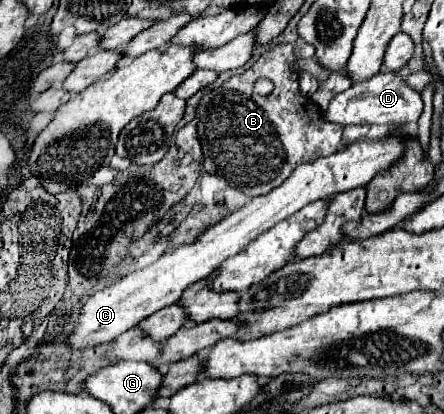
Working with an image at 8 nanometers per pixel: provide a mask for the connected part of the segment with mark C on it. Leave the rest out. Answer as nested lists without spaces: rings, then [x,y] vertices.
[[[378,138],[354,142],[338,154],[318,158],[316,162],[308,162],[306,166],[298,166],[298,170],[294,170],[294,174],[282,186],[274,188],[266,196],[254,198],[252,202],[228,214],[222,222],[214,224],[214,228],[206,230],[206,234],[202,234],[202,238],[198,238],[194,246],[180,246],[178,250],[168,250],[144,270],[136,270],[124,276],[122,280],[92,292],[84,302],[78,324],[66,338],[66,344],[82,350],[88,346],[112,342],[122,332],[134,328],[140,320],[148,318],[160,308],[174,304],[178,300],[178,294],[182,294],[186,286],[206,278],[206,274],[210,274],[210,270],[214,270],[218,262],[224,262],[226,258],[230,258],[230,254],[238,254],[238,250],[242,250],[242,246],[258,238],[258,234],[270,230],[272,226],[286,220],[306,204],[312,204],[316,200],[328,200],[338,192],[366,186],[366,182],[370,182],[370,178],[374,178],[378,170],[386,170],[386,166],[394,164],[400,156],[402,142],[398,142],[398,138]]]

